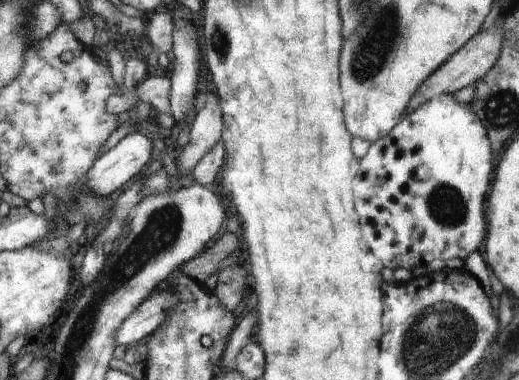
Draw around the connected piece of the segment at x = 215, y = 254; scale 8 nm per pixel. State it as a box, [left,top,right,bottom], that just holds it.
[183,230,243,284]

